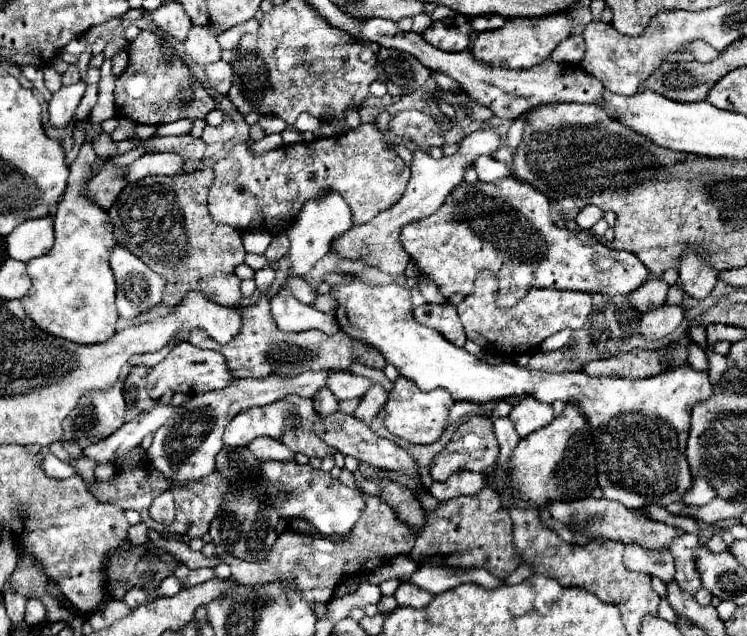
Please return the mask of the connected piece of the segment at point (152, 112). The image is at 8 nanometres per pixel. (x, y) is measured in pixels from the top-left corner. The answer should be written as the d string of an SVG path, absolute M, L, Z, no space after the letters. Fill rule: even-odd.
M141 31L129 45L129 67L115 81L117 115L141 125L163 125L179 119L205 119L215 109L215 99L195 79L175 49L153 31Z

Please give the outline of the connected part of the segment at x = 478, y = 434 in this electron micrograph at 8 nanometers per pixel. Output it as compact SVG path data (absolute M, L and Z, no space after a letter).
M473 415L473 417L467 417L467 421L457 427L451 441L443 447L441 453L435 455L435 459L431 461L431 467L429 467L429 475L433 477L433 481L445 481L451 473L457 473L463 469L475 471L475 473L485 473L495 467L497 457L499 457L499 443L493 433L491 417Z

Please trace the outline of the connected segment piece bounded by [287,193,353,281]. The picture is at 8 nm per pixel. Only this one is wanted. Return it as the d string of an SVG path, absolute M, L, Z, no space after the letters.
M327 193L321 199L305 203L305 207L297 215L293 227L287 231L287 237L291 241L291 249L289 249L291 267L289 267L287 281L293 279L293 277L305 277L315 267L315 263L325 253L329 253L331 241L335 239L335 235L341 235L341 233L349 231L351 225L353 225L351 209L349 209L349 205L345 203L345 199L339 193Z

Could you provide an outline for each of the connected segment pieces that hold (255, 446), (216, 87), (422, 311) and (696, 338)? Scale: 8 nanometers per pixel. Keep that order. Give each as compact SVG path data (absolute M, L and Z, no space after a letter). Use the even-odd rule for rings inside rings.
M257 437L253 439L247 449L257 457L257 459L275 459L275 461L293 461L295 453L279 443L277 439L271 437Z
M217 61L213 65L207 65L205 73L207 73L207 79L209 79L209 87L217 95L227 95L227 91L231 89L231 83L233 83L233 71L231 71L229 63Z
M451 303L447 305L421 305L413 309L413 317L417 323L427 325L435 331L439 331L447 341L451 341L457 347L465 345L465 331L459 321L459 315Z
M697 326L689 329L692 340L697 343L700 348L707 351L706 329L705 327Z

